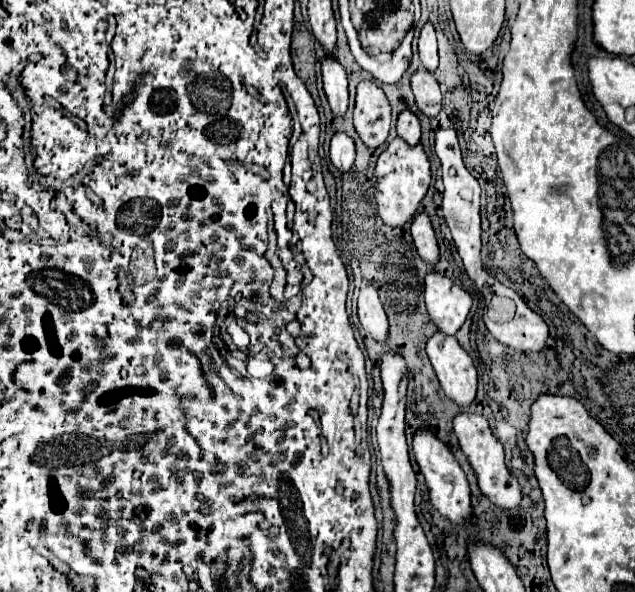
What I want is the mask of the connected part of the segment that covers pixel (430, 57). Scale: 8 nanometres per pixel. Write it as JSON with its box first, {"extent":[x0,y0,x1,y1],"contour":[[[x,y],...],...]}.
{"extent":[418,22,438,72],"contour":[[[426,22],[420,30],[418,38],[418,54],[422,60],[422,66],[430,72],[438,68],[438,48],[436,48],[436,32],[430,22]]]}

